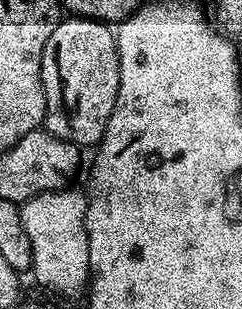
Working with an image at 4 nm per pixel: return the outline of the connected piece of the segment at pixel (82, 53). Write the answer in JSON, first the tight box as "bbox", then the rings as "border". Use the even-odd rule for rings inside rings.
{"bbox":[41,16,119,146],"border":[[[64,16],[59,25],[53,27],[53,35],[49,35],[49,43],[45,43],[45,51],[41,55],[41,83],[45,91],[47,108],[42,124],[47,132],[52,133],[54,137],[60,137],[62,141],[68,141],[70,145],[98,146],[109,123],[109,115],[113,115],[113,103],[117,103],[119,56],[115,29],[108,22],[95,21],[92,17]]]}

